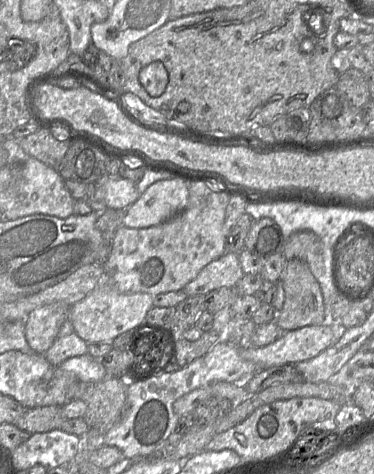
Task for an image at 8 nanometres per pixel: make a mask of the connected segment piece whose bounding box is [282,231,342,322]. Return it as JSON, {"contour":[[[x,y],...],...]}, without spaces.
{"contour":[[[298,231],[286,238],[282,254],[287,261],[300,259],[308,265],[319,283],[327,322],[331,320],[331,308],[338,294],[342,296],[335,276],[335,243],[329,246],[312,231]]]}

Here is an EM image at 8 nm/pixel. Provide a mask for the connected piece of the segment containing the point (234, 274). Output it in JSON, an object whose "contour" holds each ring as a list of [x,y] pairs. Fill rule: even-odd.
{"contour":[[[225,252],[204,266],[182,290],[187,296],[195,296],[221,287],[235,288],[243,275],[238,253]]]}

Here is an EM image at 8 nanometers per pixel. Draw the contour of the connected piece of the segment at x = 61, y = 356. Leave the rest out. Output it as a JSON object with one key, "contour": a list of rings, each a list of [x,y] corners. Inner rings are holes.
{"contour":[[[67,318],[59,330],[58,337],[44,356],[50,364],[58,367],[68,358],[85,355],[87,352],[87,343],[74,332],[73,326]]]}

